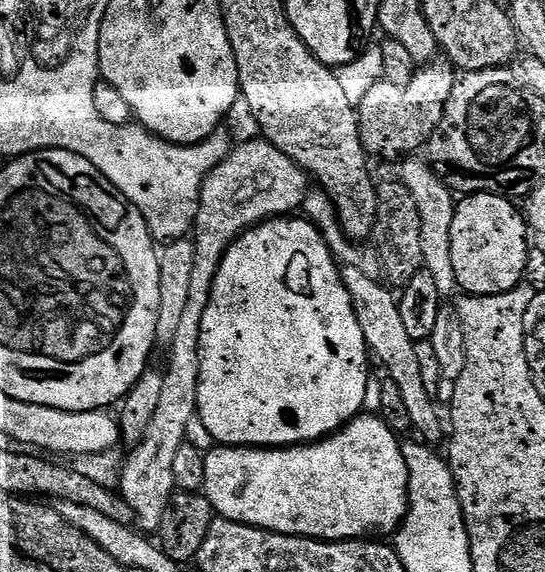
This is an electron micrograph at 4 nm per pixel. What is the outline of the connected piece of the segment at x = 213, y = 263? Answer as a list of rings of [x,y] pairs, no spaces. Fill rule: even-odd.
[[[263,138],[251,140],[249,144],[236,144],[227,158],[204,179],[194,225],[196,253],[190,294],[170,346],[169,352],[172,353],[168,356],[168,368],[163,369],[162,399],[158,402],[154,422],[150,422],[144,441],[131,449],[132,457],[124,464],[118,487],[119,495],[128,503],[135,523],[145,533],[152,534],[159,529],[162,514],[166,514],[166,506],[178,488],[176,459],[180,456],[180,447],[185,447],[190,418],[197,413],[202,314],[206,314],[222,258],[228,247],[248,229],[266,220],[287,217],[295,213],[292,212],[295,208],[296,211],[303,209],[310,191],[308,180],[310,184],[309,173]]]

